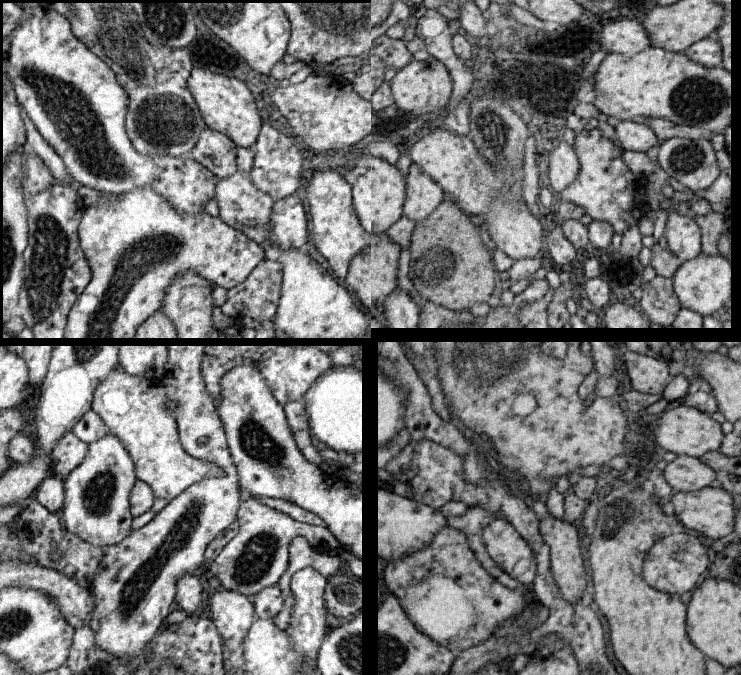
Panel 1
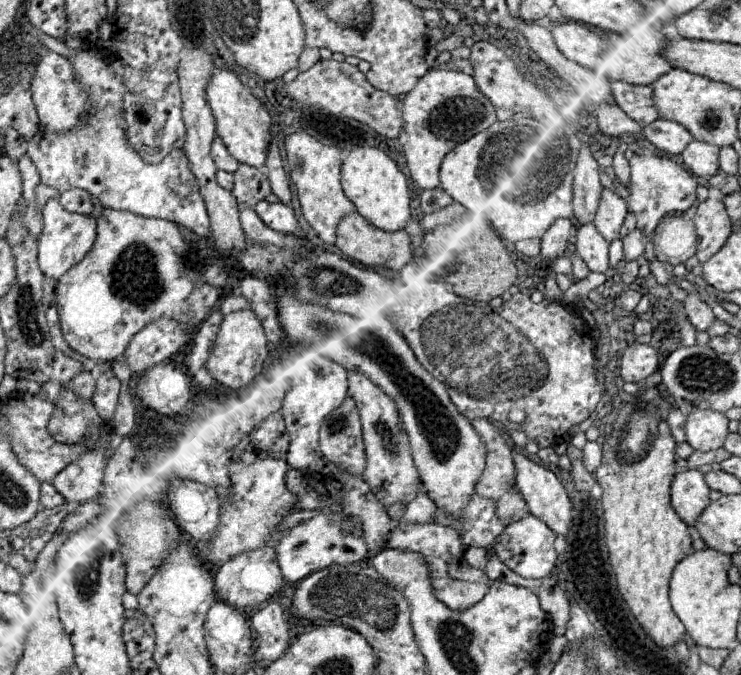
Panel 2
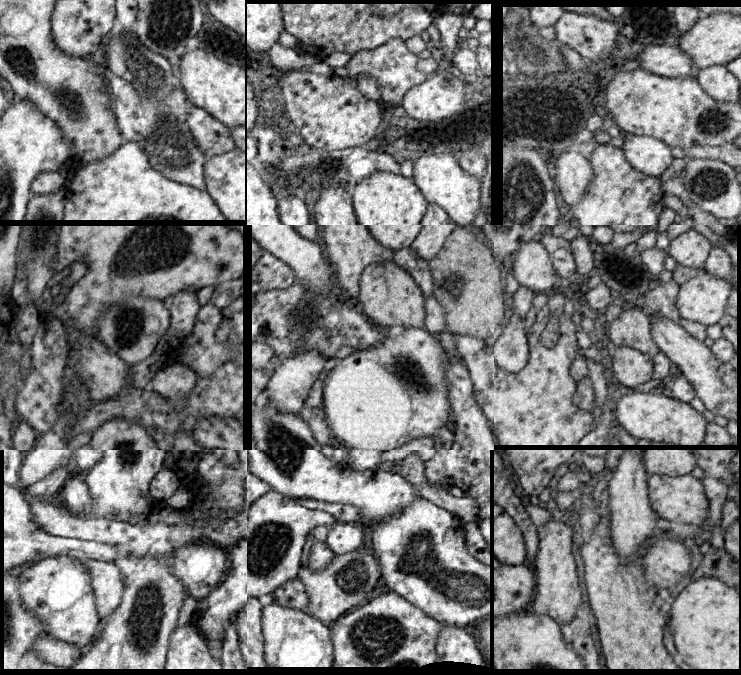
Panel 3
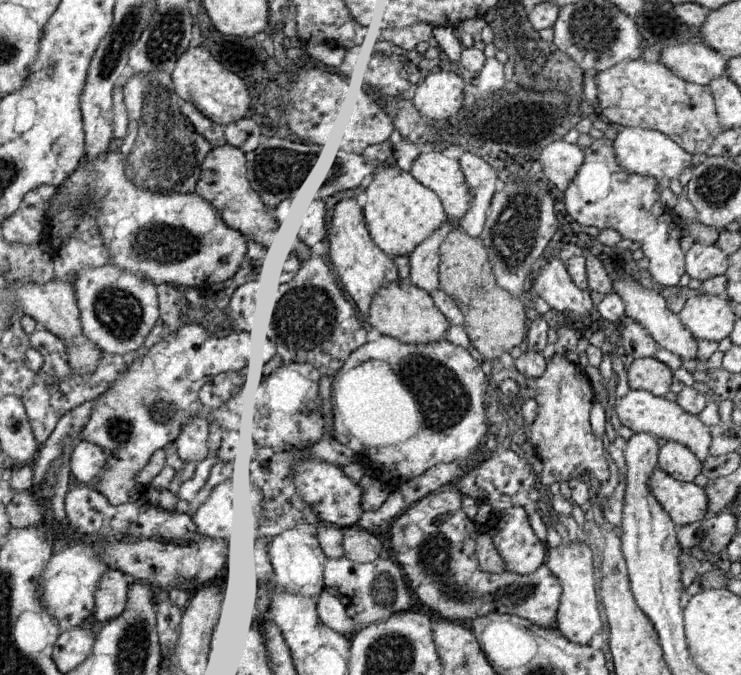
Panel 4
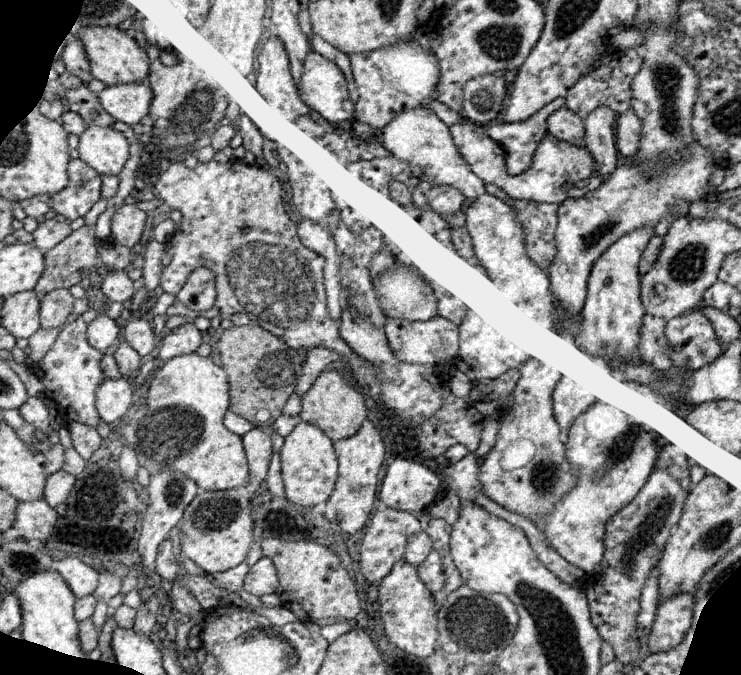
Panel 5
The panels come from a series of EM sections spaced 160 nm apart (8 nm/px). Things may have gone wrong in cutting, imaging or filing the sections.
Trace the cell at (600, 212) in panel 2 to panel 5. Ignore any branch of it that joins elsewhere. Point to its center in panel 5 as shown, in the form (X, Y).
(113, 396)

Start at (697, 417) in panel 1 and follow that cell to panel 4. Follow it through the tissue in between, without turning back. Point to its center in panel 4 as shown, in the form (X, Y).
(639, 411)

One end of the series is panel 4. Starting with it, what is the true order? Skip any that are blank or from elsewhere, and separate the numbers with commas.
4, 3, 1, 5, 2

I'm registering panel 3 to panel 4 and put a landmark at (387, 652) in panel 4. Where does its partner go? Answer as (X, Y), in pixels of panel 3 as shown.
(372, 641)

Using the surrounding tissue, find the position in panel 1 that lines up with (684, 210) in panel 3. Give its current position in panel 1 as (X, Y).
(664, 191)

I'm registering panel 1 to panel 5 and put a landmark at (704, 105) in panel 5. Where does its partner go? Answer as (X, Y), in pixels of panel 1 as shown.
(138, 664)

